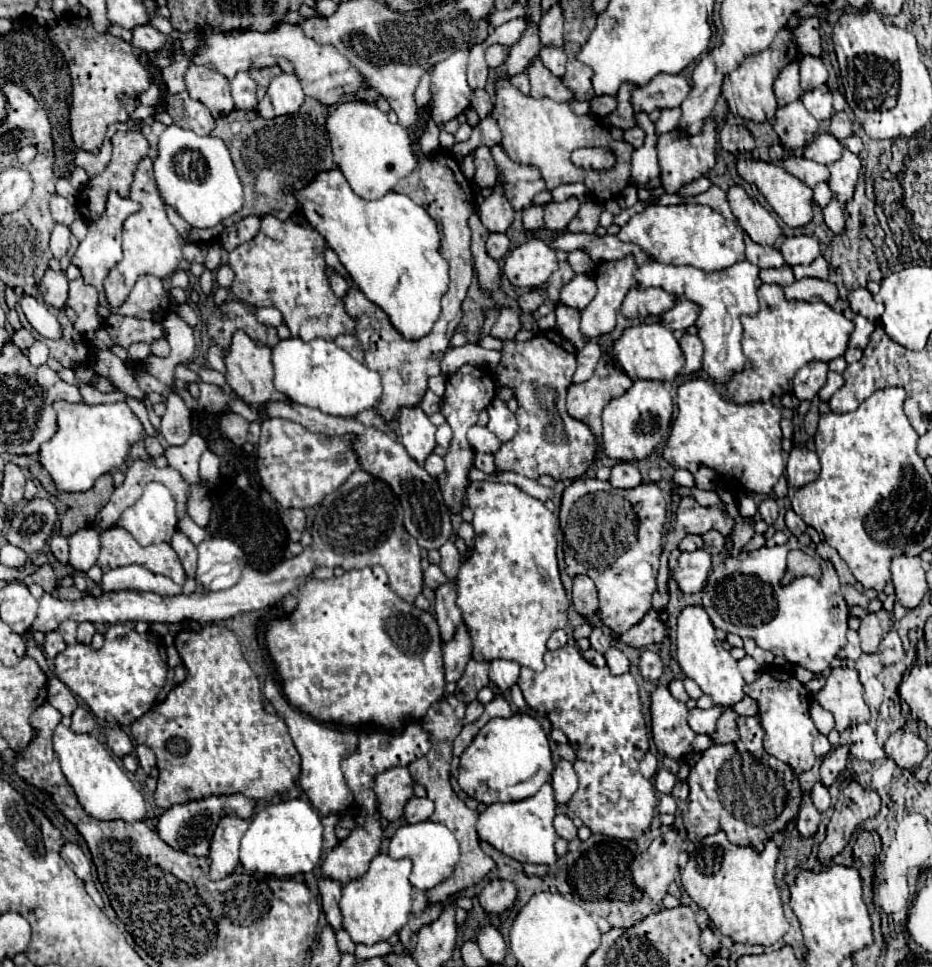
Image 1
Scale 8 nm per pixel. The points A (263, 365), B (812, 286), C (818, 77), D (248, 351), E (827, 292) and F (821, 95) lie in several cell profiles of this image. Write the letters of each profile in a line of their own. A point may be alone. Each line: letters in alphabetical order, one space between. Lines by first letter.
A D
B E
C
F

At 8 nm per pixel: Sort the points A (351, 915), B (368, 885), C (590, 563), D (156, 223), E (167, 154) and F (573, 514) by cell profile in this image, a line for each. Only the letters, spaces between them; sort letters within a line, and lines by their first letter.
A B
C F
D
E

